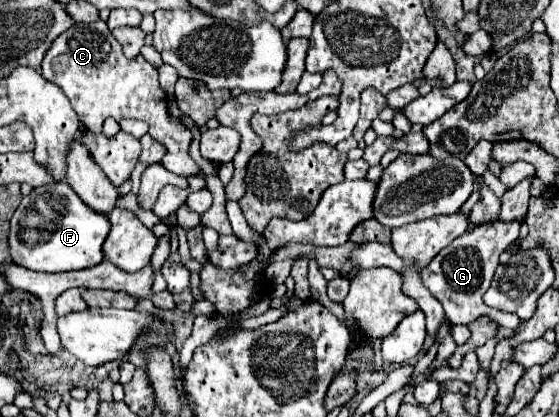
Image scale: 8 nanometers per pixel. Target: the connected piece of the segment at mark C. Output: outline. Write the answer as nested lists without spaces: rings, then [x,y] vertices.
[[[103,21],[75,23],[65,33],[61,33],[51,43],[41,61],[41,75],[63,89],[79,121],[89,131],[101,133],[101,125],[107,117],[113,117],[117,121],[125,117],[141,119],[149,123],[149,135],[167,147],[163,165],[171,173],[187,179],[201,171],[189,155],[193,133],[187,127],[183,127],[179,119],[173,119],[167,113],[165,93],[157,81],[157,69],[151,63],[147,63],[143,55],[127,59],[121,51],[119,41],[113,37],[113,33]]]

